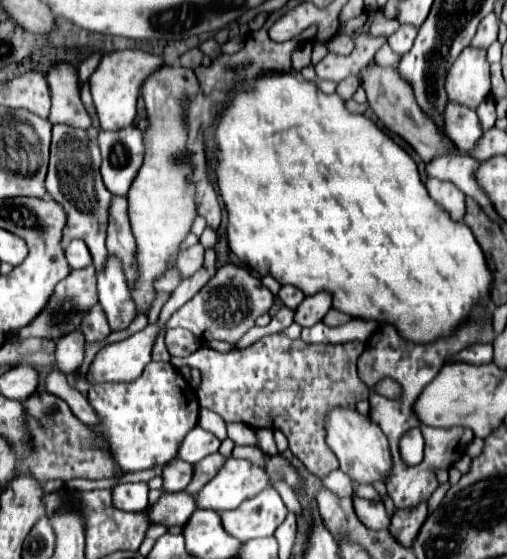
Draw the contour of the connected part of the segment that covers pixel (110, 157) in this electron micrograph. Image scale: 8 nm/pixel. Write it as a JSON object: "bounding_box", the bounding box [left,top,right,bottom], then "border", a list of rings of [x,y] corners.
{"bounding_box":[99,127,145,195],"border":[[[125,127],[119,131],[101,131],[99,133],[99,149],[101,149],[101,175],[105,181],[105,187],[113,195],[125,195],[131,187],[131,181],[135,179],[135,173],[139,173],[145,157],[145,133],[139,127]]]}

